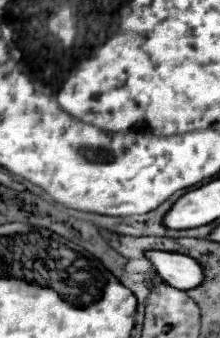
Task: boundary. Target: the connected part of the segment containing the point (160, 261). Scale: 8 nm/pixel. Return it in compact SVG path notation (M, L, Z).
M148 250L144 252L144 256L152 264L156 274L166 284L178 290L196 288L204 278L200 264L190 256L176 254L176 252L160 252L160 250Z

